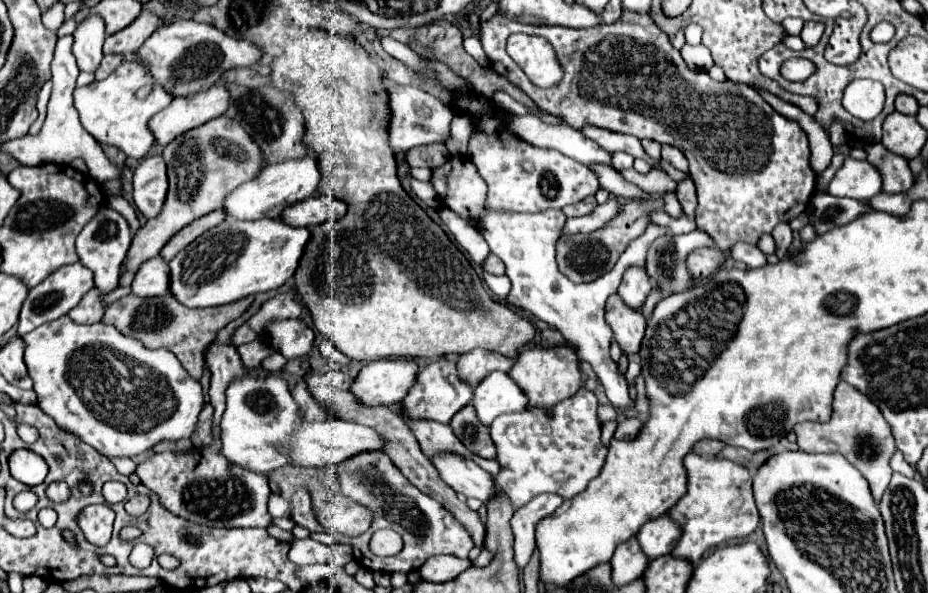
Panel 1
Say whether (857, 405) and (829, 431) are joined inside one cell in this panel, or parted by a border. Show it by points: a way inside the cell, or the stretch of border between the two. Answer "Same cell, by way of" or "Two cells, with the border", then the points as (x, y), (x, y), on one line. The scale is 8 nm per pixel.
Same cell, by way of (850, 424)

